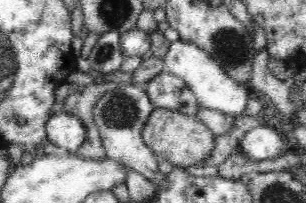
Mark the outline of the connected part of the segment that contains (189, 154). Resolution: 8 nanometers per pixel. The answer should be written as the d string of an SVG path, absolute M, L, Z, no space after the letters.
M159 107L150 113L150 119L143 125L142 139L157 157L162 157L175 168L205 165L205 159L215 149L216 136L200 120L165 107Z

